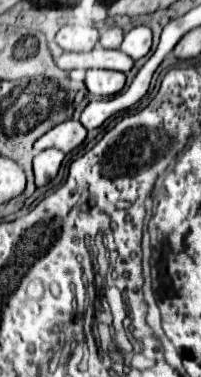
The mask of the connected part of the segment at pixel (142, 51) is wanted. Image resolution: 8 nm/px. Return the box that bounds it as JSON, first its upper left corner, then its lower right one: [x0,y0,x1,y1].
[120,25,152,61]

